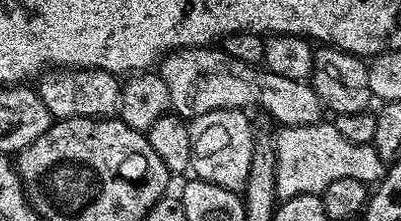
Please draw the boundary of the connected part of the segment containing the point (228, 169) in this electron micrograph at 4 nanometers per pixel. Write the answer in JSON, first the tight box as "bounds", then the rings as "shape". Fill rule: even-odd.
{"bounds":[190,109,257,191],"shape":[[[242,109],[210,110],[200,118],[190,119],[191,168],[196,179],[233,191],[242,191],[249,180],[249,163],[253,160],[253,148],[257,141],[255,130]]]}

